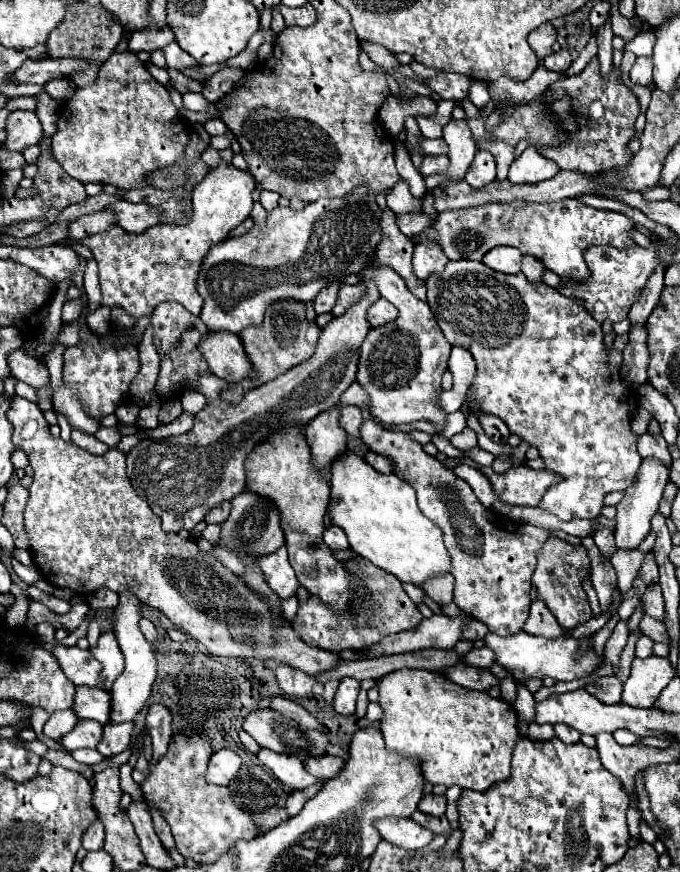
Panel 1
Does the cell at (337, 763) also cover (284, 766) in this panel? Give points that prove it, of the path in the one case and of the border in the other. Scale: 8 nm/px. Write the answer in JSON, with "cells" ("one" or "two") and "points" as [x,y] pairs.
{"cells":"two","points":[[305,764],[306,771],[308,773],[311,773],[314,777],[321,779],[323,782]]}

